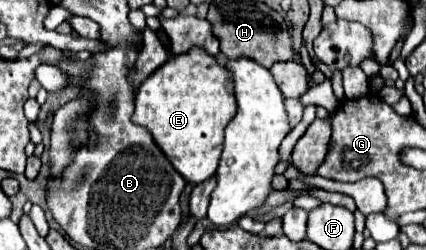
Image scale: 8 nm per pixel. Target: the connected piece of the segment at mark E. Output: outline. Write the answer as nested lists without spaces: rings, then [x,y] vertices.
[[[202,47],[176,55],[158,67],[136,91],[136,111],[132,121],[146,127],[156,145],[166,153],[174,169],[188,183],[202,183],[216,173],[224,129],[236,115],[232,73]]]

